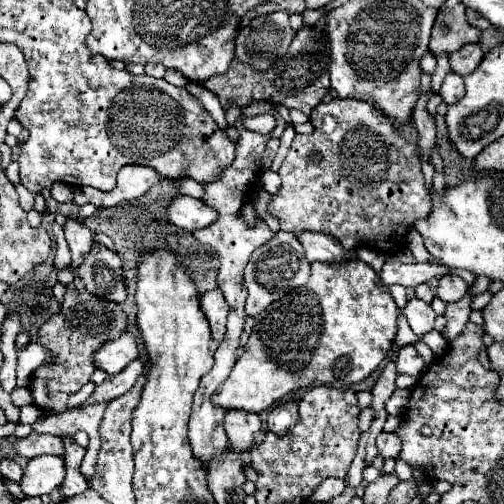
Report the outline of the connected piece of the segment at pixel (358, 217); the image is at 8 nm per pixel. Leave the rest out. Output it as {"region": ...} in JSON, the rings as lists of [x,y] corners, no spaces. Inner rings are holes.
{"region":[[[333,98],[330,102],[321,102],[321,104],[315,106],[315,110],[311,112],[311,124],[313,124],[311,134],[295,134],[295,140],[293,140],[293,144],[289,148],[289,154],[285,156],[285,160],[283,160],[283,164],[279,168],[279,176],[283,180],[283,186],[271,198],[271,202],[267,206],[267,212],[279,220],[281,230],[285,230],[285,232],[295,232],[297,234],[297,232],[311,230],[311,232],[331,234],[347,250],[357,250],[361,246],[371,246],[371,248],[377,248],[377,250],[383,250],[383,252],[401,250],[405,246],[405,236],[411,230],[413,222],[419,220],[419,218],[427,218],[429,210],[431,210],[431,198],[429,198],[429,192],[425,190],[425,178],[421,174],[421,164],[419,164],[419,152],[417,152],[419,134],[415,134],[415,122],[409,120],[403,126],[393,126],[393,122],[389,122],[389,118],[381,110],[375,110],[375,106],[371,102],[355,100],[355,98],[345,98],[345,100]],[[309,154],[319,154],[319,160],[311,162]]]}

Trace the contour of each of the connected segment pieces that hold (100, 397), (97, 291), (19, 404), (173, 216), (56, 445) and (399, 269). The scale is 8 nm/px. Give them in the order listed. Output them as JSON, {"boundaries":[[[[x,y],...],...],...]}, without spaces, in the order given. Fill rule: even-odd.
{"boundaries":[[[[135,360],[131,362],[127,368],[123,368],[117,376],[109,376],[103,380],[103,384],[99,384],[95,388],[95,392],[81,404],[81,406],[89,406],[89,404],[103,404],[103,402],[111,402],[113,398],[125,394],[127,390],[133,388],[133,382],[137,380],[139,374],[143,374],[145,366],[143,362]]],[[[99,242],[93,244],[79,268],[59,270],[59,282],[63,286],[71,284],[75,278],[81,278],[89,294],[97,298],[107,298],[111,302],[123,302],[127,298],[121,256]]],[[[15,388],[15,390],[11,392],[11,404],[13,404],[15,408],[23,408],[23,406],[27,406],[27,404],[33,404],[33,402],[31,402],[31,390],[29,390],[29,388]]],[[[179,196],[171,202],[167,216],[171,224],[187,232],[195,232],[199,228],[211,226],[211,222],[215,222],[219,214],[215,214],[215,210],[211,210],[211,206],[207,206],[203,200],[195,200],[191,196]]],[[[31,432],[25,438],[15,438],[15,450],[17,450],[17,454],[21,454],[29,460],[35,456],[41,456],[41,454],[63,456],[63,440],[53,434]]],[[[389,258],[381,270],[381,282],[385,286],[401,284],[405,288],[415,288],[417,284],[423,284],[447,274],[451,274],[451,270],[443,264],[403,264],[397,258]]]]}

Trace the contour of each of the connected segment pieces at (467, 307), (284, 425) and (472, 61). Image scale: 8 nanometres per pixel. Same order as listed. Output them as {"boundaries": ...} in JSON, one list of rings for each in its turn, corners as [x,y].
{"boundaries":[[[[463,296],[461,300],[447,304],[447,312],[445,312],[447,330],[443,336],[447,340],[455,340],[459,336],[459,332],[463,332],[463,326],[467,324],[469,314],[471,314],[471,298],[469,296]]],[[[295,402],[279,404],[267,416],[267,430],[283,436],[291,430],[291,426],[295,426],[295,422],[297,422],[297,404]]],[[[467,44],[467,46],[463,46],[461,50],[457,50],[457,52],[453,52],[449,56],[451,70],[455,74],[459,74],[459,76],[467,76],[467,74],[471,74],[477,68],[477,64],[481,62],[483,54],[485,52],[481,50],[479,44]]]]}

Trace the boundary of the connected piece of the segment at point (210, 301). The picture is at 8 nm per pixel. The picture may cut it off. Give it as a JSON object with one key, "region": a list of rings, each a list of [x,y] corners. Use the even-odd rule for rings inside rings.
{"region":[[[219,288],[215,290],[209,290],[201,296],[201,310],[205,312],[209,324],[211,324],[211,332],[213,332],[213,338],[215,340],[223,340],[223,334],[225,334],[225,322],[227,322],[227,302],[221,294]]]}

